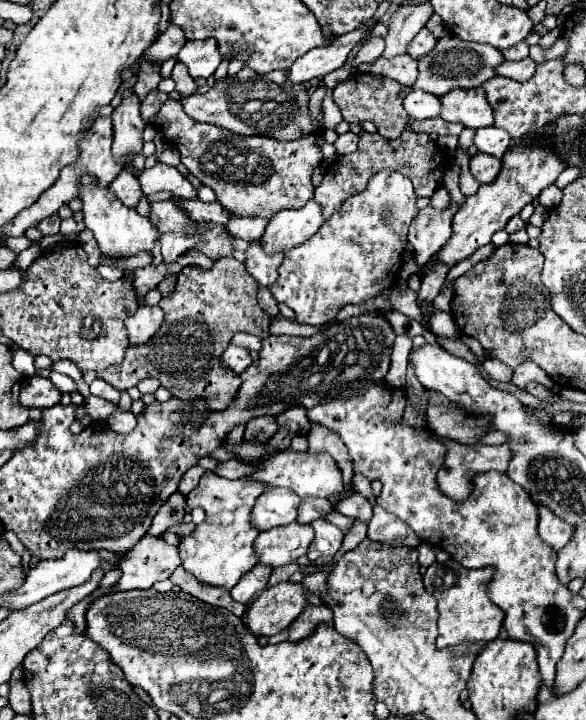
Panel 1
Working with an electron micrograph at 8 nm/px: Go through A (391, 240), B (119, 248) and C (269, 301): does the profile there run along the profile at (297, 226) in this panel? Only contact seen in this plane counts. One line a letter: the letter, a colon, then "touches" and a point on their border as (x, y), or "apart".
A: touches (307, 238)
B: apart
C: apart

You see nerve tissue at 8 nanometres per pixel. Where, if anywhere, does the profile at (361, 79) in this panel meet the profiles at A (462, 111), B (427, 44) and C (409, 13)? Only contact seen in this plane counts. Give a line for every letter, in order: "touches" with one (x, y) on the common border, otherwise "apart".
A: touches (451, 121)
B: apart
C: apart

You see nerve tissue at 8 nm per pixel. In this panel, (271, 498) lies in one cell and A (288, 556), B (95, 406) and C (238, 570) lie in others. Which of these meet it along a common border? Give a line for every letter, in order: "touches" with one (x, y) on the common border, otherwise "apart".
A: touches (278, 526)
B: apart
C: touches (250, 513)

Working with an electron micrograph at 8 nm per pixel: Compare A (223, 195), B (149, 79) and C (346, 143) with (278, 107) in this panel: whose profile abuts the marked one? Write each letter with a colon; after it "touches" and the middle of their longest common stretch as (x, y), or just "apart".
A: touches (241, 135)
B: apart
C: apart

